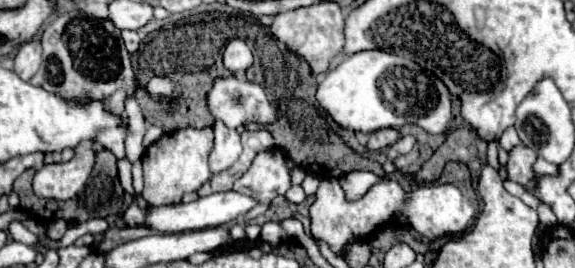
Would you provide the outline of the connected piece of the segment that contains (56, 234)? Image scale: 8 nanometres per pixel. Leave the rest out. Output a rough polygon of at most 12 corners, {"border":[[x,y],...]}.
{"border":[[66,220],[46,224],[46,234],[60,240],[68,230]]}

